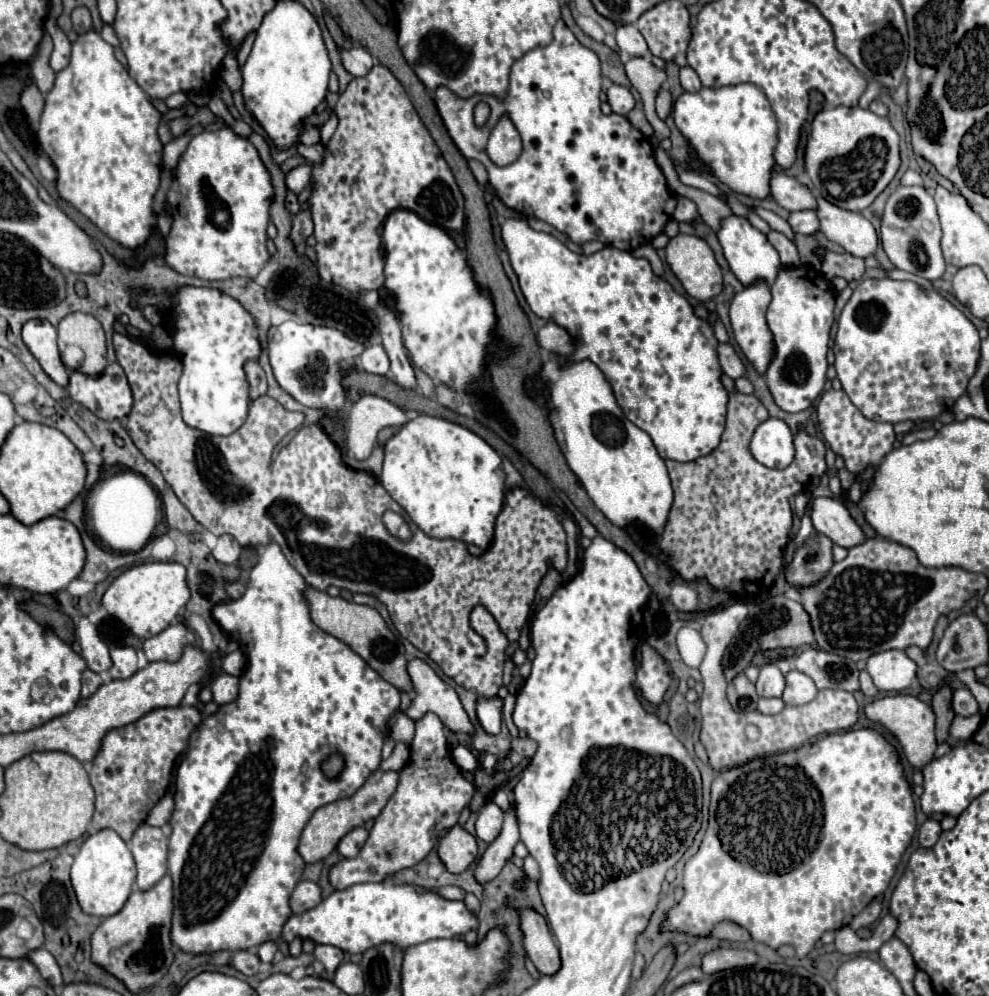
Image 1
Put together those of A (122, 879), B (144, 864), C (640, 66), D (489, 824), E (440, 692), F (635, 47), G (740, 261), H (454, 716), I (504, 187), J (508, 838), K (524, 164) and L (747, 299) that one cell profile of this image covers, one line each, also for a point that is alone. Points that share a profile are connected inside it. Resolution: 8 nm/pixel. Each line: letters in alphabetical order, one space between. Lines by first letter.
A
B
C
D
E H
F
G
I K
J
L

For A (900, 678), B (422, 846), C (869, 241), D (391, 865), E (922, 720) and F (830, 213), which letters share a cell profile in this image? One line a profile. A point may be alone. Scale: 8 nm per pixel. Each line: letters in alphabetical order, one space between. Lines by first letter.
A
B D
C F
E

